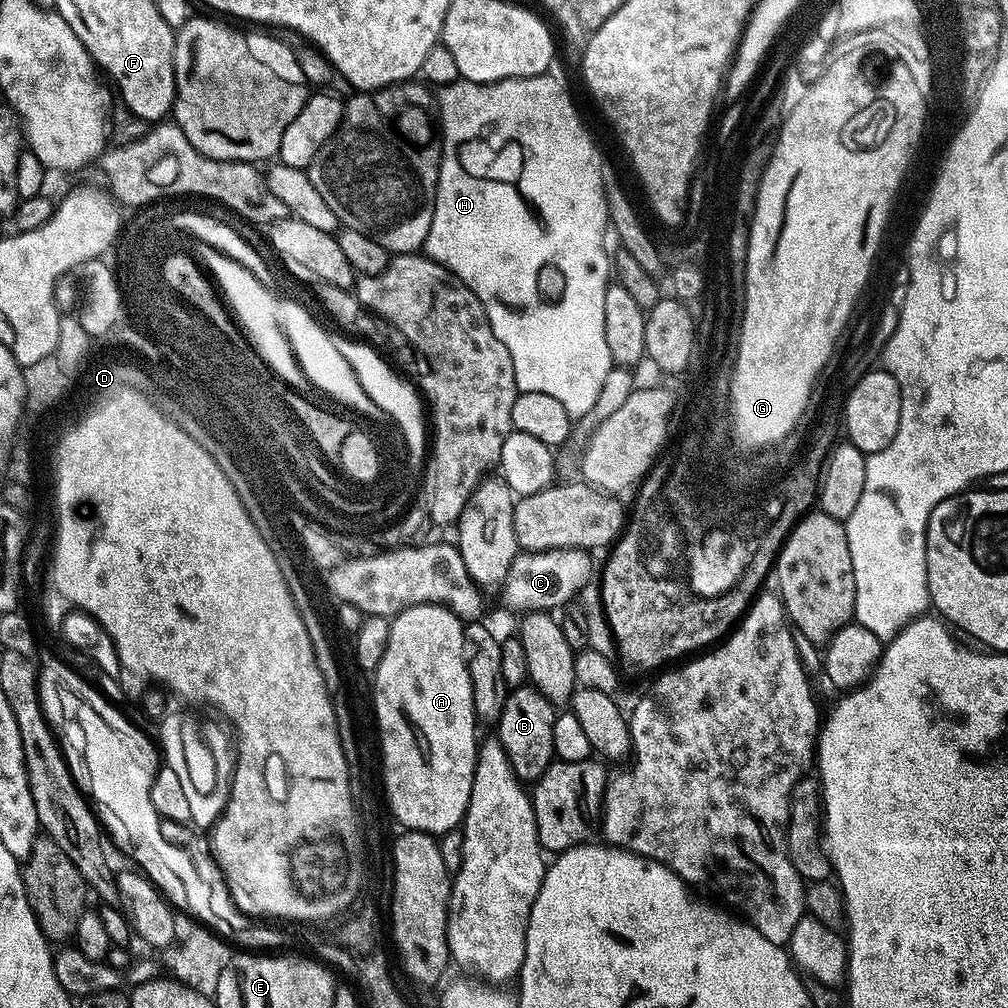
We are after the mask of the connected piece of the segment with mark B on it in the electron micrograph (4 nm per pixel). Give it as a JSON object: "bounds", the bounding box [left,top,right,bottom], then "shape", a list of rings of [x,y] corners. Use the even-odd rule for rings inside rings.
{"bounds":[498,686,558,782],"shape":[[[531,686],[513,688],[508,693],[498,721],[498,739],[508,755],[510,766],[520,782],[535,782],[551,766],[554,750],[554,722],[558,712],[552,703]]]}

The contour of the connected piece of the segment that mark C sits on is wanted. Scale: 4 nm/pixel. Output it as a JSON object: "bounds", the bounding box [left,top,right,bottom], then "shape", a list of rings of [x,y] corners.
{"bounds":[502,548,592,614],"shape":[[[548,548],[545,552],[521,551],[513,559],[506,574],[502,590],[504,604],[516,614],[525,612],[548,612],[560,608],[572,600],[588,584],[592,576],[592,560],[582,548]]]}

